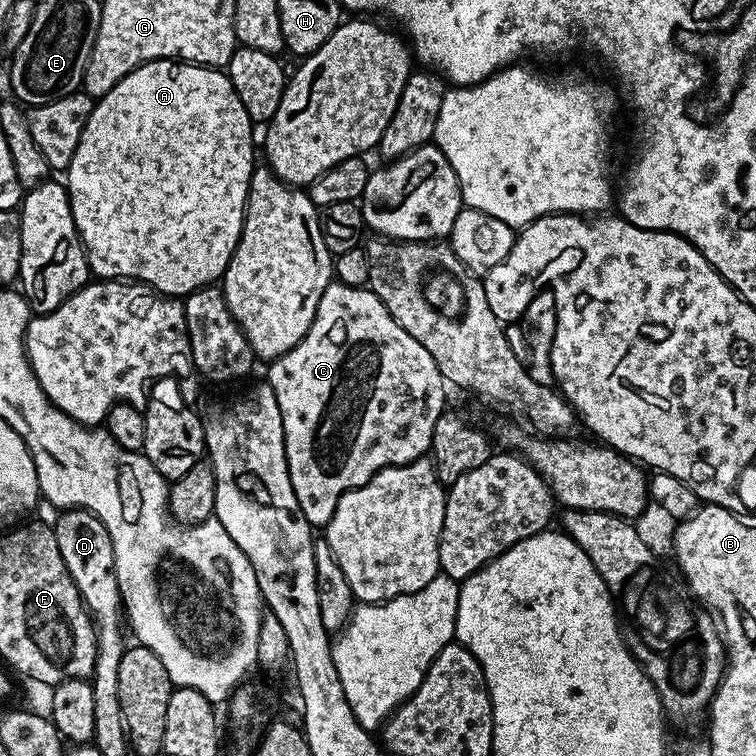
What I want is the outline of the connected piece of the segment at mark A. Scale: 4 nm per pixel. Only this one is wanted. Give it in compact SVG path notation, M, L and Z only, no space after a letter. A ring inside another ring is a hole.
M151 60L142 66L138 66L130 74L126 74L126 78L122 78L122 82L118 82L118 86L114 86L114 90L110 90L110 94L99 97L99 99L93 103L90 118L82 130L82 138L78 138L78 150L74 150L74 158L66 170L66 177L68 176L68 180L66 179L66 187L68 190L68 197L70 198L70 206L72 207L72 213L74 214L76 229L80 235L80 243L84 246L84 256L88 260L89 273L91 273L93 277L102 280L127 280L129 282L149 284L157 294L173 298L183 298L189 296L194 290L215 285L217 281L223 277L226 266L230 262L230 258L238 246L240 235L244 229L244 207L248 205L248 187L250 186L252 169L258 160L257 149L256 152L252 149L252 128L254 128L254 121L250 118L250 114L246 114L246 106L242 106L242 98L238 98L238 94L230 82L227 71L219 68L207 68L205 64L190 64L178 60Z

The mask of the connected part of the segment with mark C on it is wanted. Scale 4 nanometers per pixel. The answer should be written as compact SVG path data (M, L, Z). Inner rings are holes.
M333 282L326 286L322 298L318 302L318 310L314 314L314 322L310 322L310 330L306 330L304 337L294 345L286 354L282 354L277 360L267 365L268 376L266 383L274 390L278 398L278 410L282 410L282 426L284 427L284 449L286 450L286 462L290 470L290 486L294 486L294 498L298 498L298 506L311 524L313 529L323 529L330 522L342 494L346 494L352 488L361 488L374 474L378 474L384 468L393 468L409 464L415 460L427 457L432 447L432 435L434 434L434 422L446 410L444 404L444 388L446 381L444 375L438 370L434 358L430 358L430 350L418 342L418 338L410 338L398 322L386 310L386 306L373 294L371 288L355 288L339 282Z

